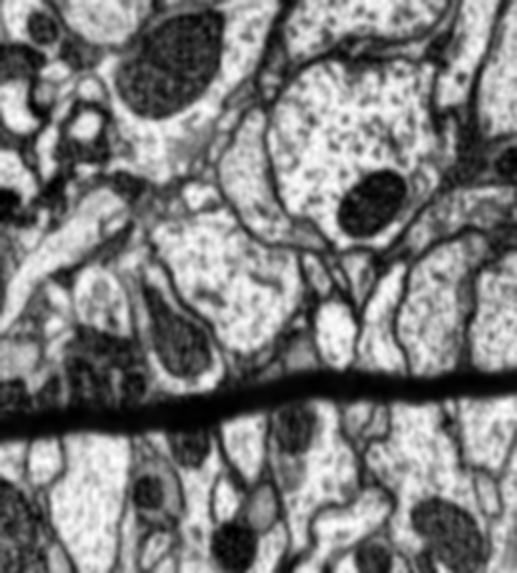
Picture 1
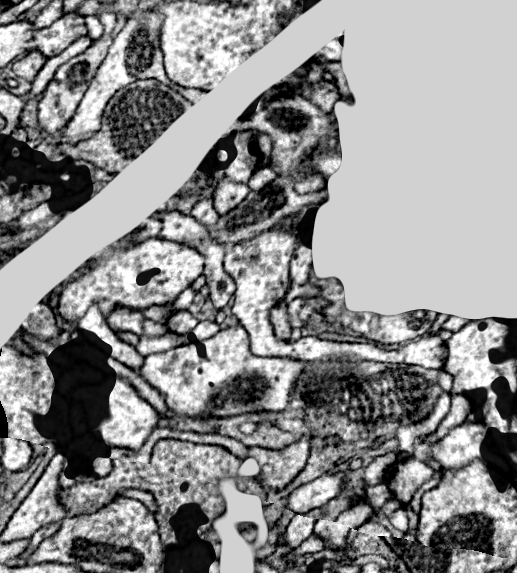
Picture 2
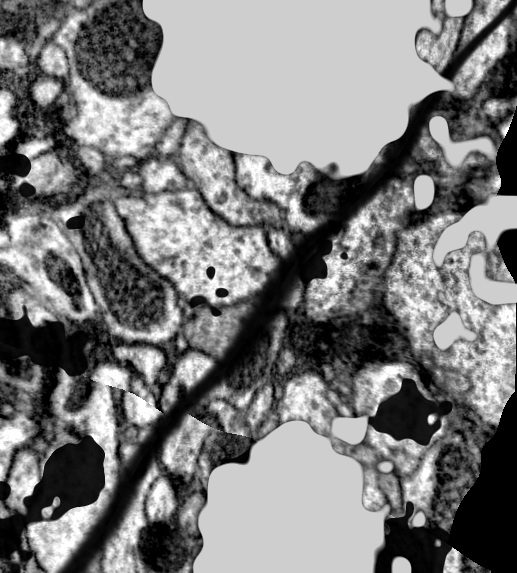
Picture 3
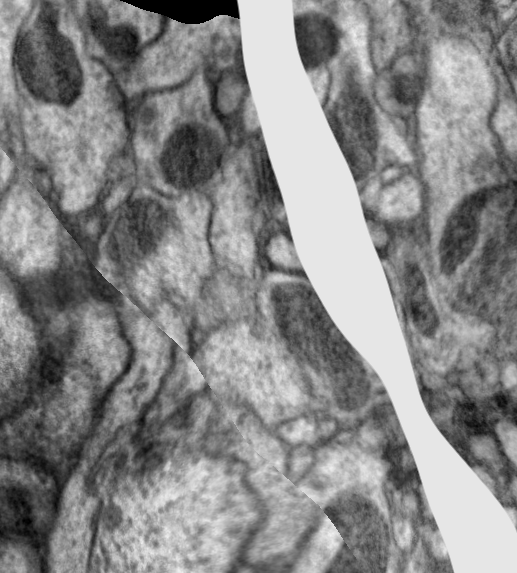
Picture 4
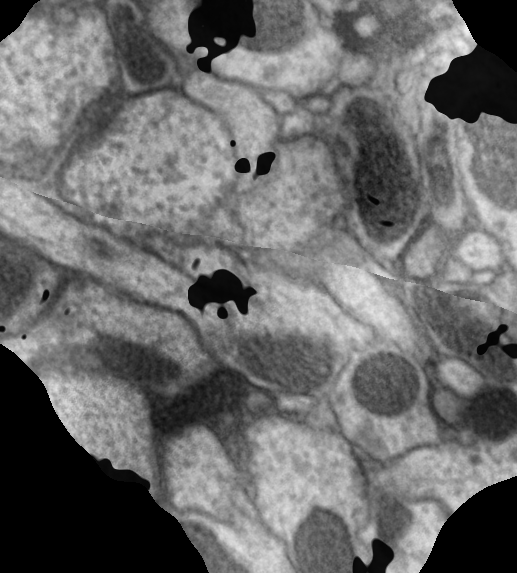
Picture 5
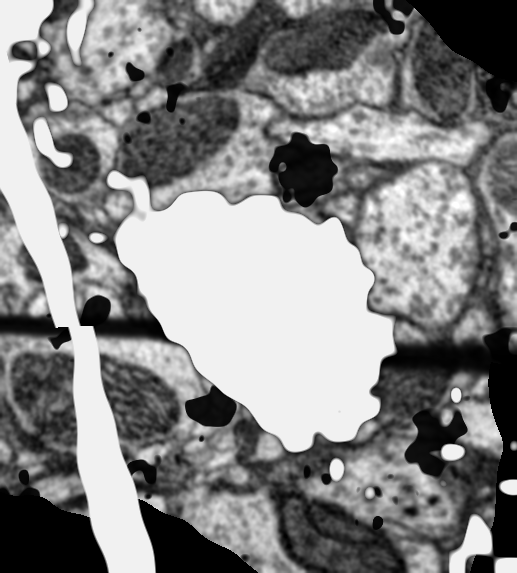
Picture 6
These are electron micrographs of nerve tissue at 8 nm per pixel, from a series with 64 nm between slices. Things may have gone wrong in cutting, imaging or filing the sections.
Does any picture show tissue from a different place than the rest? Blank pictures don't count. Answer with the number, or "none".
2

